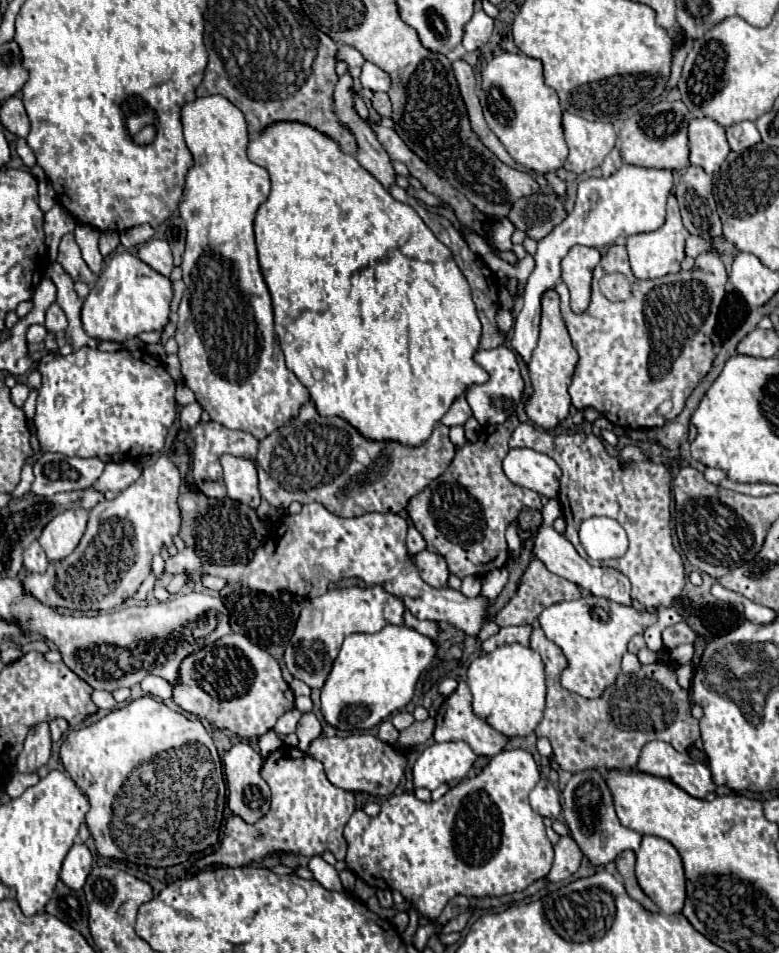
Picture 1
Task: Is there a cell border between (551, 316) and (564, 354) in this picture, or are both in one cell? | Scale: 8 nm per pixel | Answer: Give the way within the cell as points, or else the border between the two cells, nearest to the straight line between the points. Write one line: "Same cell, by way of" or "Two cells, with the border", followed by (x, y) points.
Same cell, by way of (558, 332), (567, 350)

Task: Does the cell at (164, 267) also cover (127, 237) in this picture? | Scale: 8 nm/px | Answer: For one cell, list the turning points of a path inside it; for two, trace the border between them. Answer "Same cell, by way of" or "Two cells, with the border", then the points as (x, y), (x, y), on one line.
Two cells, with the border (135, 249), (137, 247), (141, 247), (141, 245), (144, 245), (146, 242), (149, 242), (151, 239), (153, 239), (153, 237), (157, 235)

